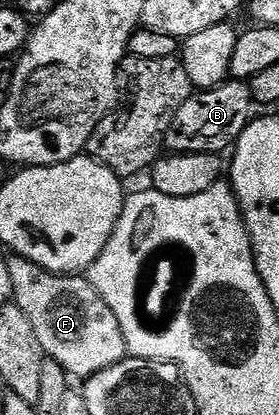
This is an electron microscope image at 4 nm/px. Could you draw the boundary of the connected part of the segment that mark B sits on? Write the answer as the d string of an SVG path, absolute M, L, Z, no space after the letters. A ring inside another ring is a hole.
M226 80L214 90L195 92L177 113L165 137L165 146L178 154L221 154L221 146L236 143L237 137L249 126L255 114L253 109L253 87L245 80Z

